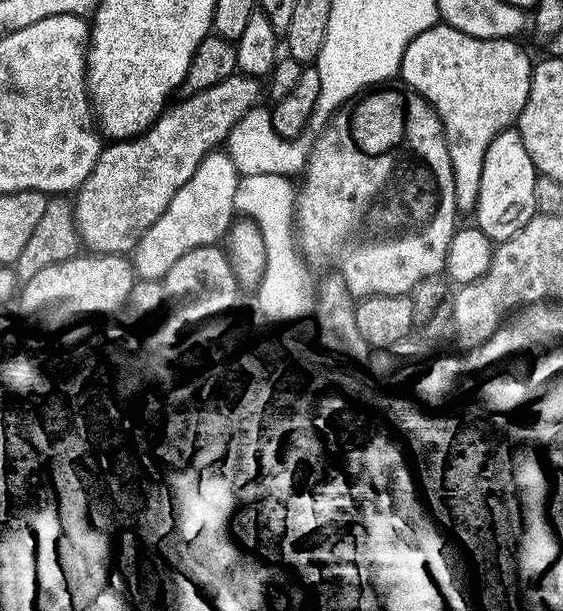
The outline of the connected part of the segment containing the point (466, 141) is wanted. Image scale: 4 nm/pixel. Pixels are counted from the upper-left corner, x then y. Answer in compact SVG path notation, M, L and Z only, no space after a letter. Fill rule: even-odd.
M438 22L437 26L419 33L403 53L399 79L406 87L419 93L441 118L447 141L447 153L451 157L451 169L455 177L455 205L458 212L476 212L479 201L479 180L483 177L483 157L499 132L516 124L523 105L527 105L527 93L531 89L534 64L529 55L512 38L483 40L468 36Z

